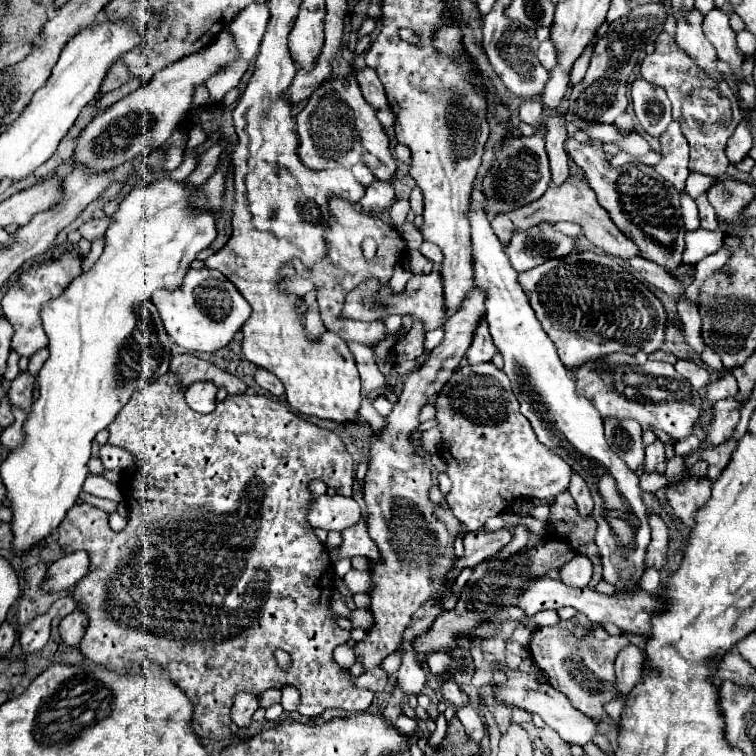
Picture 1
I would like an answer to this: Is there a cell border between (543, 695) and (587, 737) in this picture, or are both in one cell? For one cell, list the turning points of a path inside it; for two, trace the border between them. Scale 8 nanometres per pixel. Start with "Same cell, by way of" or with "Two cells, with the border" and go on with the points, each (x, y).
Same cell, by way of (564, 715)

